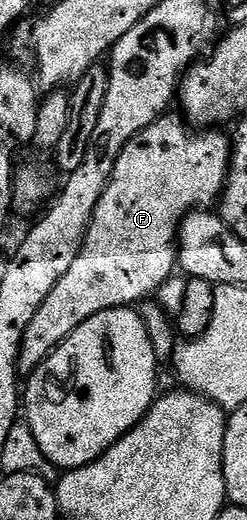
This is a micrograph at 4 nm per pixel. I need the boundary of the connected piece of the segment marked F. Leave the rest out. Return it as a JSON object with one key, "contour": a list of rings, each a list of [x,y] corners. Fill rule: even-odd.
{"contour":[[[173,115],[158,116],[155,123],[135,134],[135,138],[123,146],[123,154],[119,154],[115,170],[95,206],[95,214],[91,218],[87,238],[79,250],[79,258],[75,258],[71,270],[67,270],[67,274],[55,282],[55,290],[47,294],[47,302],[39,306],[39,314],[35,314],[27,334],[23,336],[19,354],[19,369],[22,373],[32,374],[75,329],[87,322],[87,318],[103,310],[140,305],[140,300],[157,294],[178,267],[181,223],[190,212],[204,209],[225,191],[231,155],[230,137],[225,137],[221,130],[194,130],[180,115]]]}

